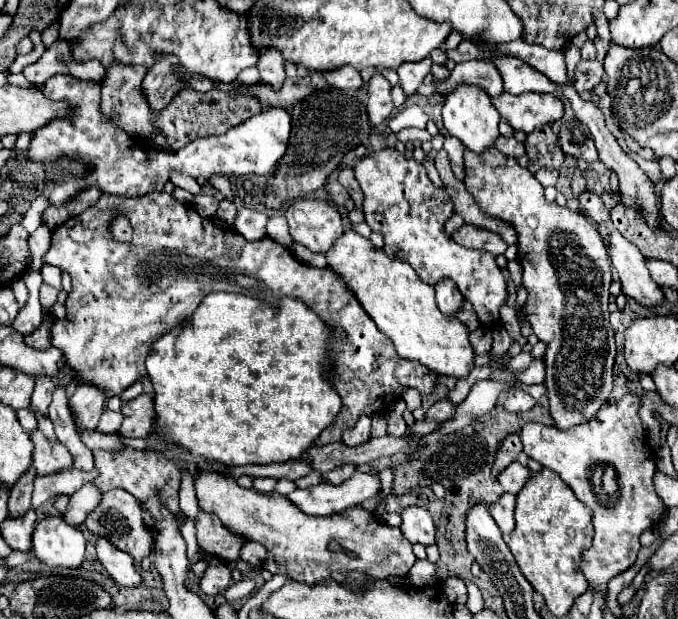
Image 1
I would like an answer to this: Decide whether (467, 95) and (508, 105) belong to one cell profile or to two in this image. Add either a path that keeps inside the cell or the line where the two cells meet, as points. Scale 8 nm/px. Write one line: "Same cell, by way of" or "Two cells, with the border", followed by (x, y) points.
Two cells, with the border (491, 97), (492, 104), (494, 105), (494, 108), (500, 113), (501, 119)

